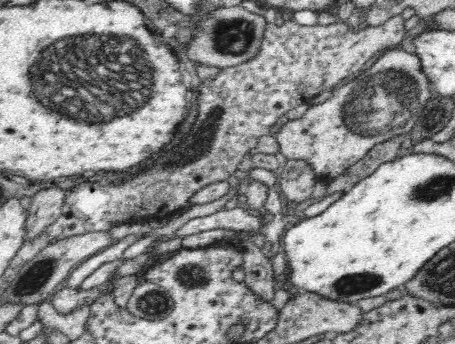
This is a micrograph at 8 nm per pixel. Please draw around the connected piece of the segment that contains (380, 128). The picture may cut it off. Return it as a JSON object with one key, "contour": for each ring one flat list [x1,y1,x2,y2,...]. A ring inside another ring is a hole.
{"contour":[[392,48,354,81,332,91,325,102,312,105,298,119,289,120,275,135,287,160,305,160,319,180,339,177,375,144,406,134,433,93,415,53]]}

